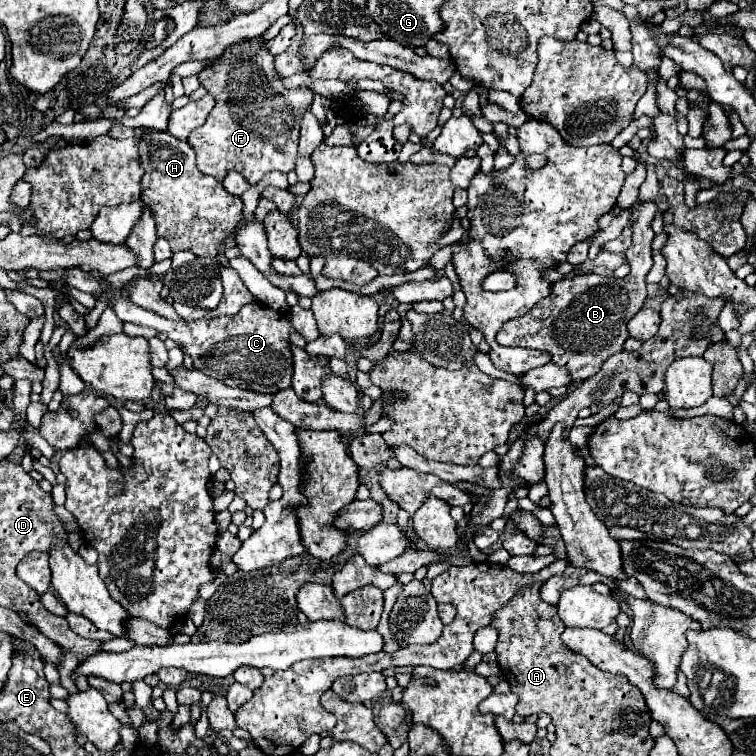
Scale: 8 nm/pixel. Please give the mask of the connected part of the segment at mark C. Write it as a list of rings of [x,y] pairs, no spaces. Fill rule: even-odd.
[[[121,291],[111,293],[109,305],[121,321],[131,321],[141,327],[157,329],[167,333],[169,339],[179,343],[185,353],[191,355],[193,367],[209,373],[211,377],[225,381],[225,385],[251,389],[257,393],[279,393],[291,387],[293,377],[293,353],[289,343],[289,333],[293,331],[291,321],[285,313],[263,307],[261,303],[249,303],[239,309],[233,317],[217,319],[197,319],[197,321],[169,321],[133,305],[129,299],[121,297]]]

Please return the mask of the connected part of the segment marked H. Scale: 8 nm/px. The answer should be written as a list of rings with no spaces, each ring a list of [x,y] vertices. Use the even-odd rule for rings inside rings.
[[[143,129],[143,137],[137,141],[139,147],[139,163],[145,169],[141,179],[141,199],[151,209],[153,219],[157,223],[159,237],[167,239],[173,251],[193,251],[199,257],[215,257],[219,243],[233,231],[237,221],[241,219],[241,199],[225,193],[219,179],[211,175],[203,175],[195,165],[195,153],[187,141],[177,141],[169,137],[167,131]]]

